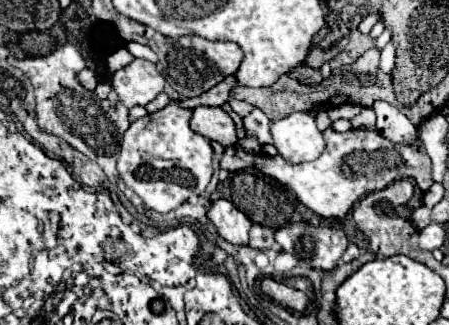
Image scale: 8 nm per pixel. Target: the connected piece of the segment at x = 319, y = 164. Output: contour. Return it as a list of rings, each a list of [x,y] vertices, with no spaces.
[[[325,129],[323,131],[327,139],[327,149],[325,153],[309,163],[285,163],[281,155],[269,157],[265,153],[255,153],[249,155],[245,153],[239,145],[227,147],[221,159],[221,169],[227,171],[239,171],[245,167],[257,167],[265,175],[281,181],[285,187],[289,187],[297,199],[313,209],[321,217],[335,217],[343,219],[349,209],[367,193],[385,189],[387,185],[401,181],[401,179],[415,179],[421,191],[427,191],[433,185],[431,179],[431,159],[425,151],[425,145],[419,141],[417,149],[405,143],[393,143],[385,139],[377,129],[351,129],[347,133],[339,133],[335,129]]]

